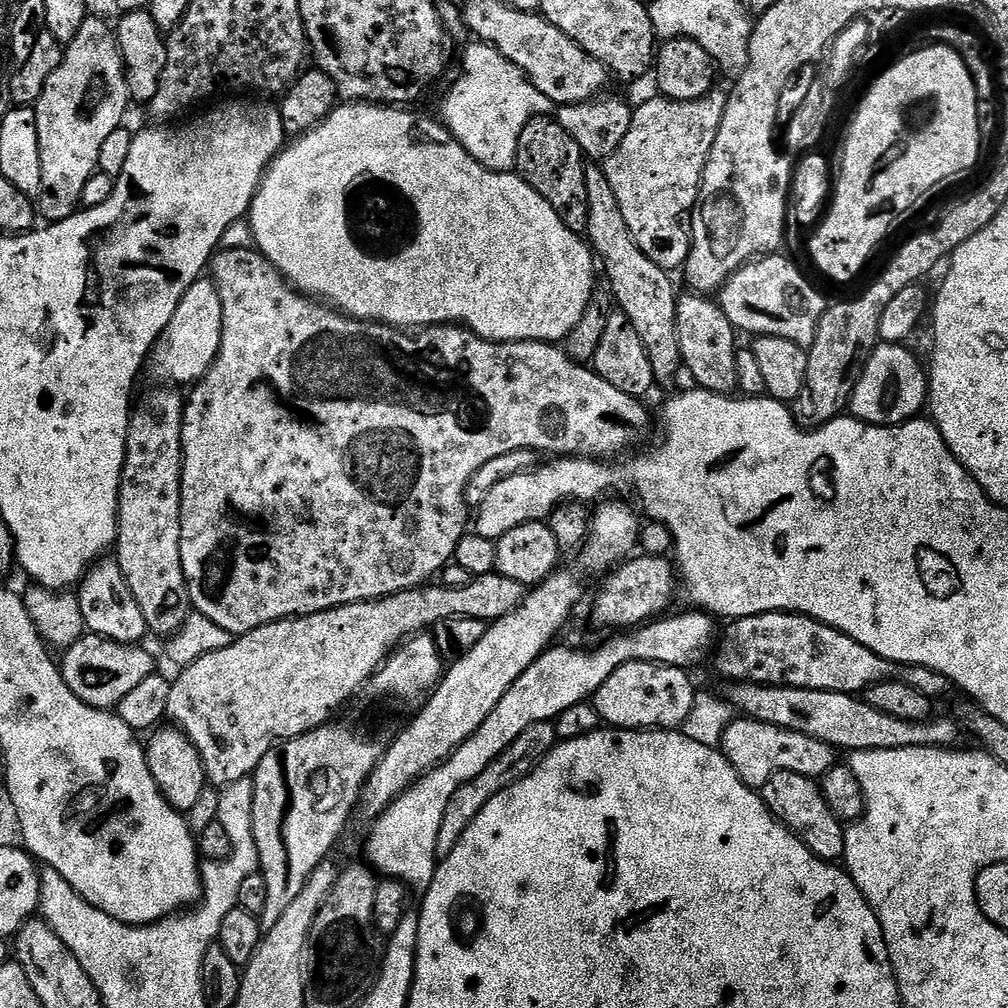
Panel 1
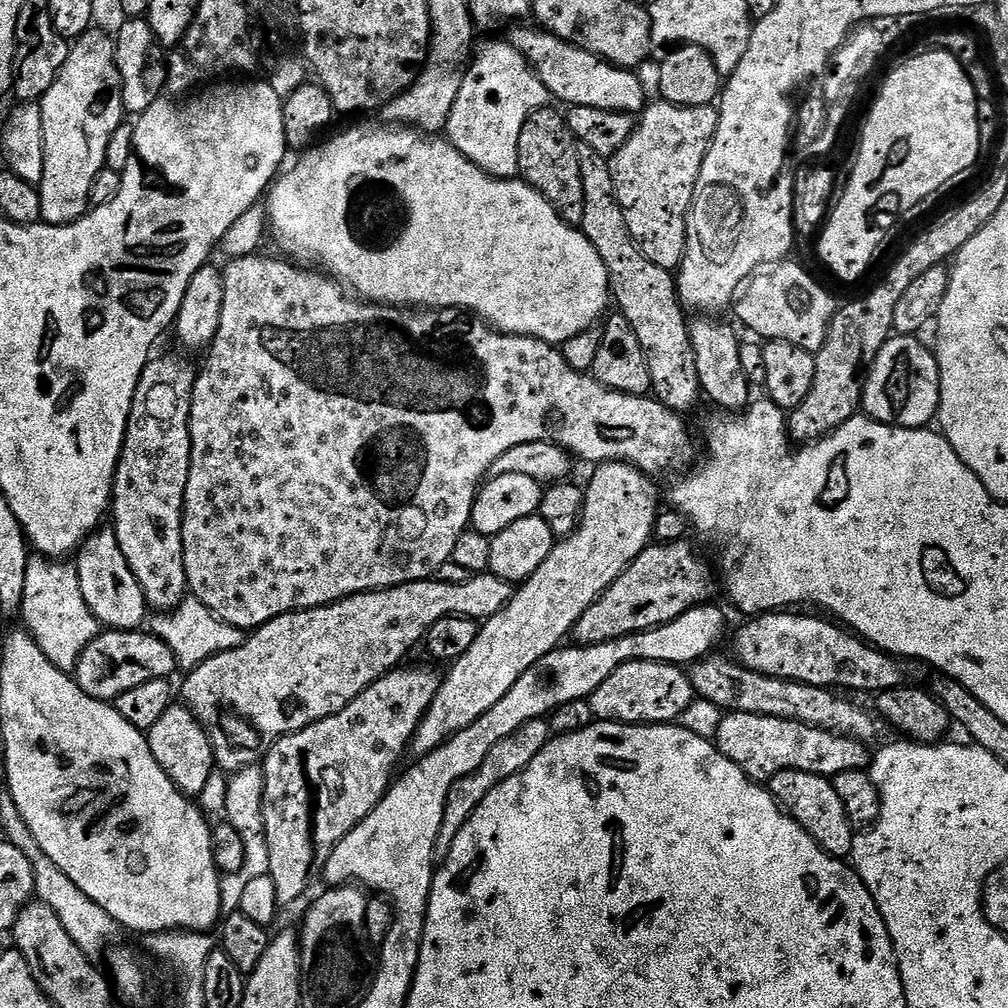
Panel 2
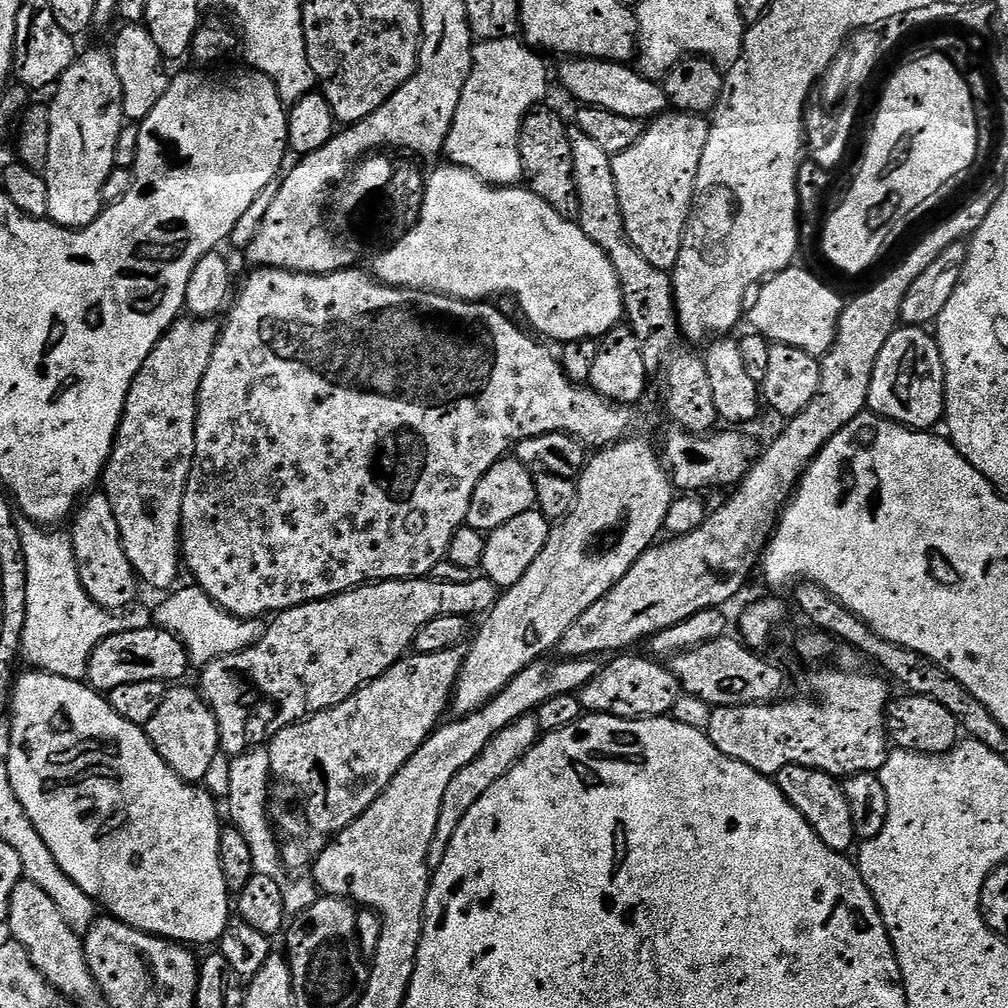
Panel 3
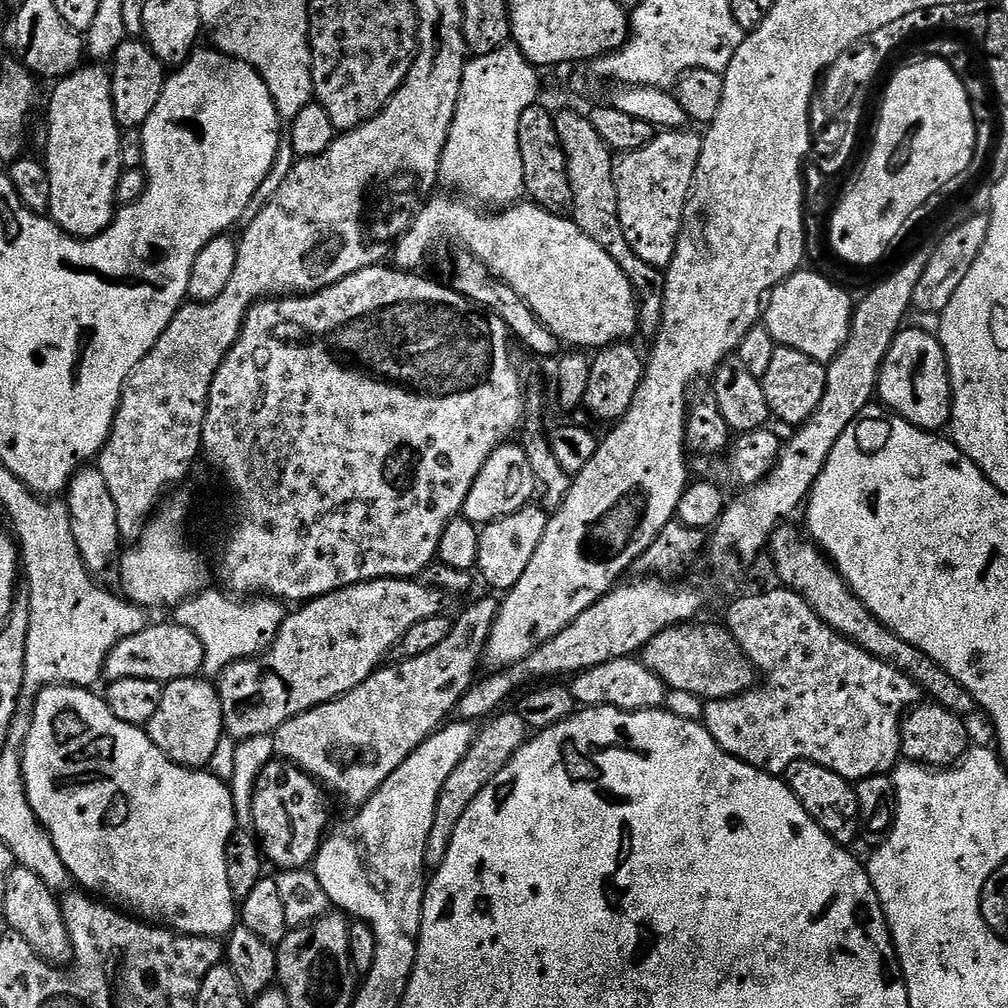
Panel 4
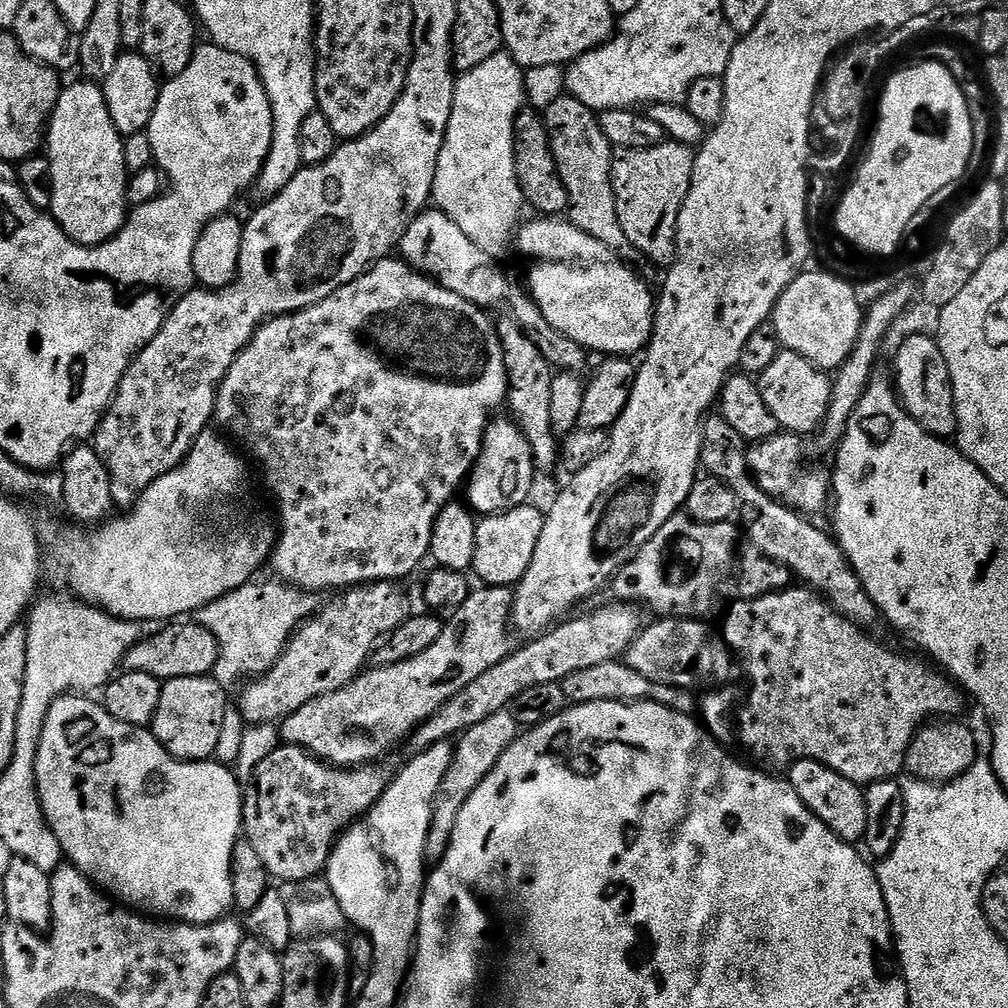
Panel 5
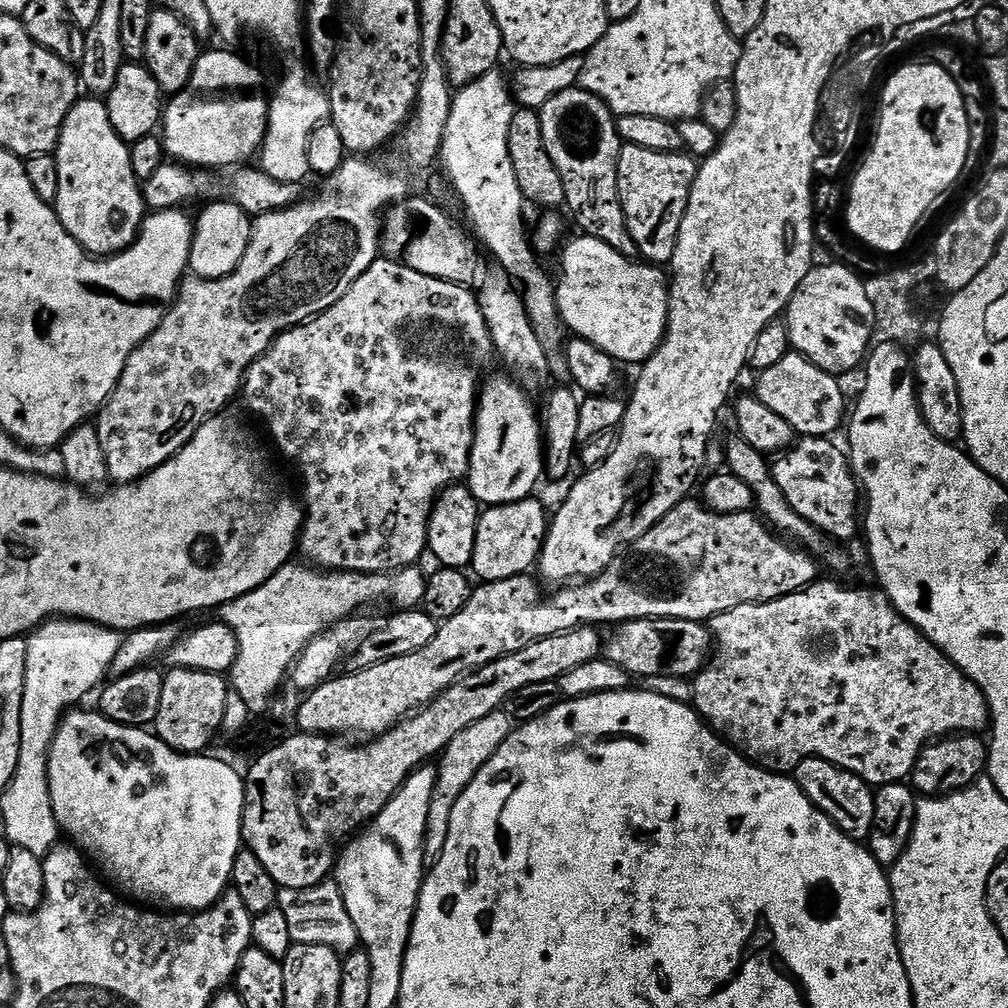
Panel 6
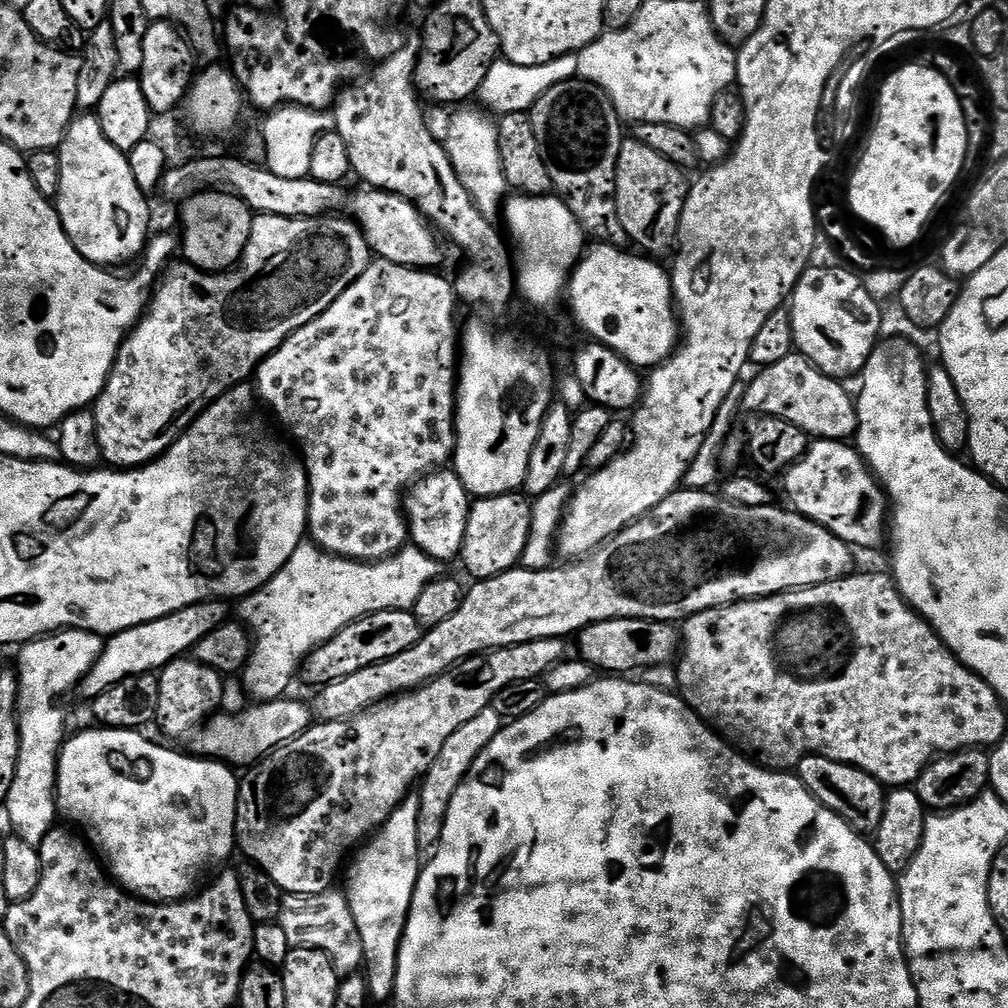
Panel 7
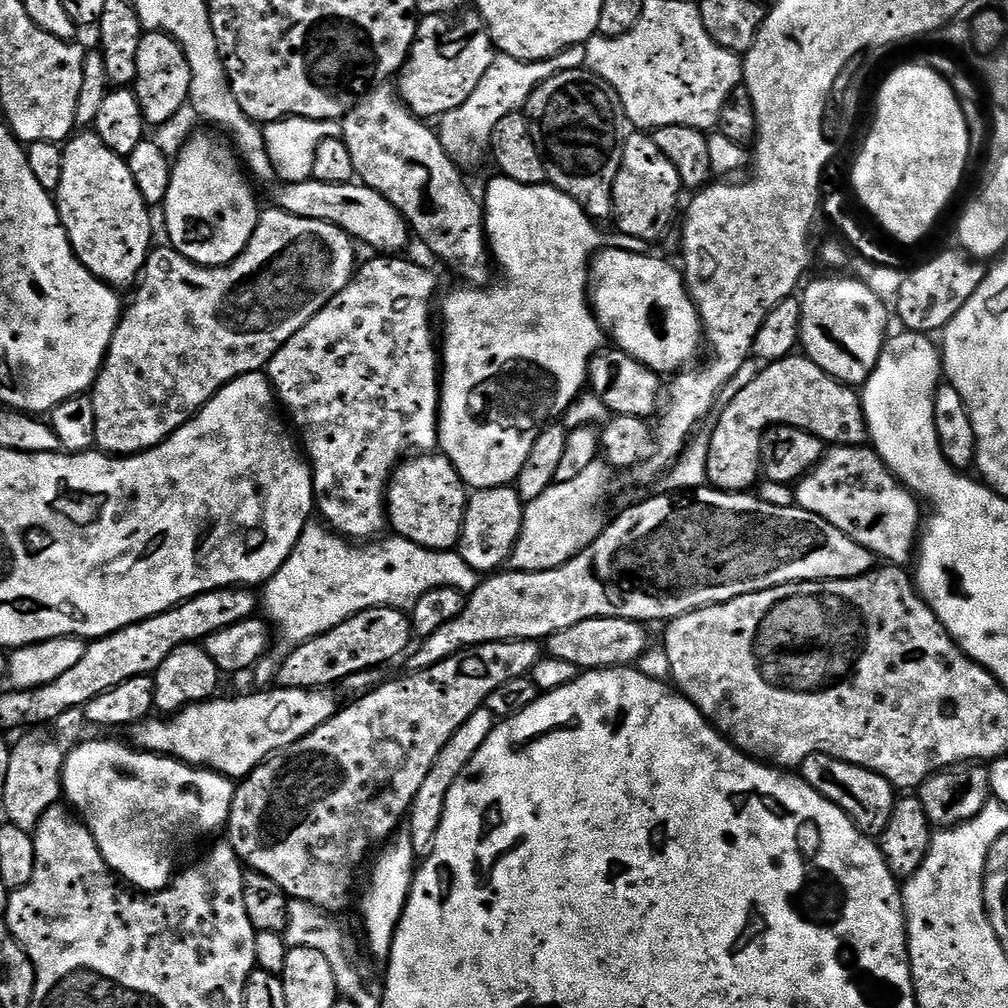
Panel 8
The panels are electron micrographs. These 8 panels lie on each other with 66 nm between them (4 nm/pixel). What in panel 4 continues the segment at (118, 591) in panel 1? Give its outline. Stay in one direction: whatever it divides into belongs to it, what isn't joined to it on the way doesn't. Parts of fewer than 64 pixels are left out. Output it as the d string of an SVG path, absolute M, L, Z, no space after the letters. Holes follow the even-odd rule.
M85 466L72 475L72 481L66 489L66 503L74 542L89 573L104 572L111 564L113 567L121 551L122 537L118 530L118 510L114 506L114 498L106 487L106 478L102 478L99 467Z

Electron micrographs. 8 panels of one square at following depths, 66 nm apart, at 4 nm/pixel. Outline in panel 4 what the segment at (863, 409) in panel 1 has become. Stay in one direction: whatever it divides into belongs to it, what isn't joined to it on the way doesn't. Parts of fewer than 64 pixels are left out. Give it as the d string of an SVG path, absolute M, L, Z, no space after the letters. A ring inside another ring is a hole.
M905 326L894 338L880 371L878 400L915 428L933 434L952 423L952 383L944 347L939 339L920 328Z

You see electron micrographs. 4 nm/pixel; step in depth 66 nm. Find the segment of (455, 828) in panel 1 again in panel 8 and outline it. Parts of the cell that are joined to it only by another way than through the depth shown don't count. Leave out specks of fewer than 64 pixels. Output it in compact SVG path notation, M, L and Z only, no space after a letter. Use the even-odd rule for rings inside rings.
M482 707L474 710L462 726L442 746L438 758L434 758L434 766L430 766L430 774L426 774L426 782L422 782L422 787L418 789L418 794L414 794L414 802L410 806L406 817L406 834L412 839L412 849L416 851L417 857L423 858L430 855L434 850L434 838L438 834L438 826L442 826L442 814L446 810L446 794L450 794L450 786L458 782L458 774L466 770L470 758L482 750L482 742L490 738L490 734L495 730L498 718L488 707Z

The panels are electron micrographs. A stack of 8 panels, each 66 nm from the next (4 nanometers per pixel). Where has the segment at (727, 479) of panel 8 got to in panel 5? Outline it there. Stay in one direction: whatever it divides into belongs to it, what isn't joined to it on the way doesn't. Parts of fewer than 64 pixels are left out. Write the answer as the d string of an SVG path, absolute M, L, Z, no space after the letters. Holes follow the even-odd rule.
M781 350L778 358L774 358L774 363L760 375L758 383L762 402L770 406L770 414L778 418L783 431L815 433L823 424L832 397L832 380L827 371L816 368L798 354Z

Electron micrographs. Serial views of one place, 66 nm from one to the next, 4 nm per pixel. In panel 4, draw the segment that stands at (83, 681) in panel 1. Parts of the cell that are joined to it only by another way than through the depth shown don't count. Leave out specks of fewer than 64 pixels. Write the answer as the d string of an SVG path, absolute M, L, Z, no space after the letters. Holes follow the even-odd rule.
M169 622L169 624L149 623L146 630L122 638L110 650L104 663L104 676L109 681L118 678L150 678L159 684L169 684L178 678L200 676L204 671L204 651L198 634L186 630L186 626Z

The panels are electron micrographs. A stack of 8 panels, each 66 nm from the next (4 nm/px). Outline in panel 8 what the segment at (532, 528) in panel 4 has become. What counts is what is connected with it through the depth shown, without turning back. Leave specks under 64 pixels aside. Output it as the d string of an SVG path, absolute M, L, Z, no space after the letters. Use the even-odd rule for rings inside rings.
M515 487L478 488L469 495L464 508L464 521L460 531L458 551L460 557L481 574L495 574L512 559L512 547L522 534L526 501L516 493Z

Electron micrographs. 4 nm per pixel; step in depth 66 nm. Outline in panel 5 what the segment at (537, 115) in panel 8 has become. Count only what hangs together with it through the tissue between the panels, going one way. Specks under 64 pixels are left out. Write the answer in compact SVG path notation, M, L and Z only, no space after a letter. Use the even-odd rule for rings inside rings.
M567 94L558 97L549 108L543 109L542 115L550 138L554 162L558 166L558 174L566 186L567 219L578 230L590 234L590 238L602 242L602 246L609 248L629 268L641 274L647 273L646 270L650 268L650 262L642 254L642 250L638 250L638 246L634 246L634 242L630 242L630 238L626 238L626 230L622 230L622 226L618 222L618 206L616 205L616 195L612 189L612 154L614 149L612 143L606 138L606 134L602 134L599 115L593 112L590 106L578 102L578 98Z

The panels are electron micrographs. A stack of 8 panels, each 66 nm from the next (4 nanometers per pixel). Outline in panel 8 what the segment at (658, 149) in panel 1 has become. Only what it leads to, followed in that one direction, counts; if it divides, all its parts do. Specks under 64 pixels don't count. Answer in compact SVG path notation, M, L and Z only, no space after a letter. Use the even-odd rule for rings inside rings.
M644 130L629 131L622 150L622 166L614 182L612 195L612 214L614 224L620 227L623 235L631 236L633 241L660 240L668 232L676 207L680 204L682 185L674 162L658 150L651 135Z

